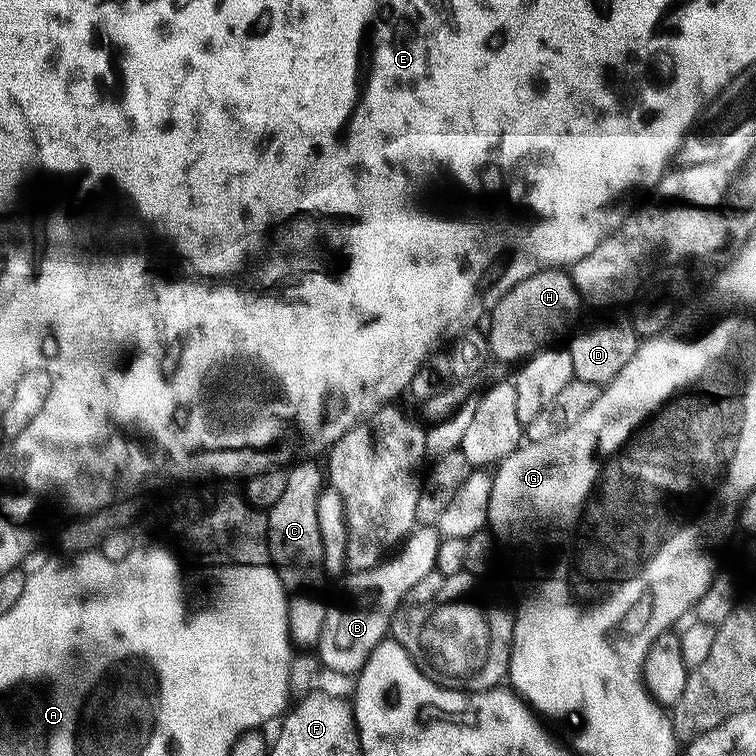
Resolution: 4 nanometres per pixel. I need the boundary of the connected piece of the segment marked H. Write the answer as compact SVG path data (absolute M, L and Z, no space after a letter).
M547 268L530 278L522 278L490 310L486 331L490 350L495 359L522 362L535 356L580 312L582 297L574 286L571 275L564 268Z

